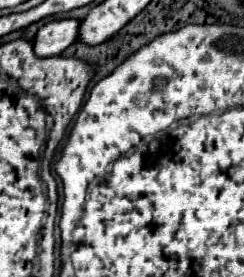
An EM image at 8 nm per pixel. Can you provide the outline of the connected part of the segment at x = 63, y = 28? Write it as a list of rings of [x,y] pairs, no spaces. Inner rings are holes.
[[[54,20],[44,24],[34,38],[34,54],[38,58],[60,56],[74,40],[78,32],[78,20]]]

